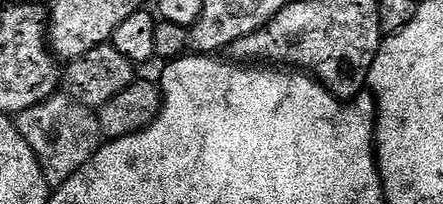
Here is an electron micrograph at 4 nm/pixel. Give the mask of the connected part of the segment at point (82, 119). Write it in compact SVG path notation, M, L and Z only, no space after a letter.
M62 91L36 103L36 107L20 111L16 114L16 124L20 135L24 135L24 143L32 147L44 171L44 179L51 187L68 183L68 179L72 179L72 175L76 175L104 144L97 112Z

